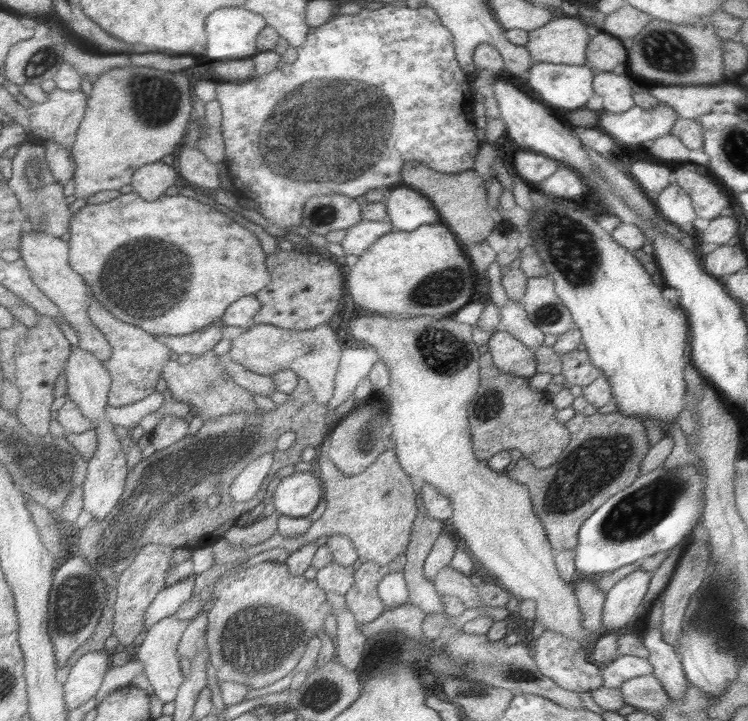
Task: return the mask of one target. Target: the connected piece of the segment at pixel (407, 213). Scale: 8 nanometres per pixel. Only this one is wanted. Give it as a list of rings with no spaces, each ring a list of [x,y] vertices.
[[[395,186],[391,188],[387,200],[383,202],[387,208],[389,224],[395,232],[413,232],[419,226],[441,226],[441,218],[437,208],[427,200],[423,194],[405,188]]]

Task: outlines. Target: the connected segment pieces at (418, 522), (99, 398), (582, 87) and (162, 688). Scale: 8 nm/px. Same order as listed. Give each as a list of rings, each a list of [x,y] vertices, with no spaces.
[[[417,490],[417,500],[415,500],[415,506],[417,506],[417,514],[413,518],[413,526],[411,526],[411,534],[409,534],[409,542],[407,542],[407,548],[405,548],[405,556],[407,556],[407,564],[405,564],[405,570],[403,570],[403,576],[405,576],[405,582],[407,582],[407,590],[409,590],[409,604],[415,604],[417,608],[421,608],[425,614],[445,614],[443,610],[443,602],[441,602],[441,596],[439,592],[435,590],[435,584],[429,582],[425,576],[423,576],[423,564],[425,564],[425,558],[429,556],[429,550],[433,548],[435,540],[447,530],[447,524],[445,522],[439,522],[439,520],[433,520],[427,516],[425,508],[423,508],[423,500],[421,500],[421,490]]]
[[[73,348],[71,356],[65,362],[65,378],[67,378],[67,398],[77,404],[83,418],[87,418],[93,424],[95,436],[97,436],[97,448],[93,452],[93,458],[87,462],[87,476],[81,484],[83,490],[83,512],[91,514],[97,520],[103,520],[111,514],[111,510],[117,506],[117,502],[123,496],[125,480],[127,480],[127,466],[125,466],[125,452],[121,450],[121,444],[115,436],[113,422],[105,416],[109,390],[111,390],[111,376],[103,368],[103,362],[95,360],[93,354]]]
[[[533,62],[527,72],[527,86],[551,108],[575,110],[595,94],[593,74],[585,66]]]
[[[165,616],[163,620],[159,620],[157,624],[153,624],[147,632],[145,632],[145,640],[133,650],[133,658],[137,662],[143,662],[145,666],[145,676],[153,688],[153,696],[157,700],[161,700],[163,704],[173,702],[177,698],[179,686],[185,682],[185,676],[179,670],[179,654],[177,654],[177,644],[183,636],[183,630],[189,626],[189,622],[179,620],[177,616]]]

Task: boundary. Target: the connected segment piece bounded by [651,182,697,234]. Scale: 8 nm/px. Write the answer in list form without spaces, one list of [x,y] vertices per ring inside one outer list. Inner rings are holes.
[[[671,182],[671,186],[667,186],[657,198],[651,200],[655,200],[655,208],[667,224],[673,224],[677,230],[687,234],[697,232],[693,230],[693,220],[697,220],[697,214],[691,198],[675,182]]]

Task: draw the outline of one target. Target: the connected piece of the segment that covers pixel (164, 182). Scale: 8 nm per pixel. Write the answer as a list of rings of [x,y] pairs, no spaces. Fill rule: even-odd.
[[[161,162],[141,166],[139,170],[133,172],[131,176],[131,188],[137,192],[143,200],[155,202],[157,198],[163,196],[163,192],[175,184],[177,170],[175,166],[167,166]]]

